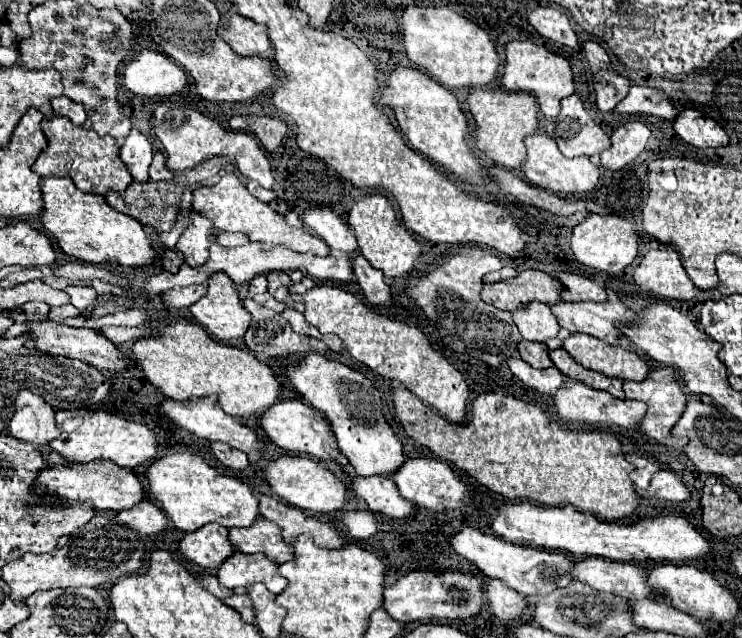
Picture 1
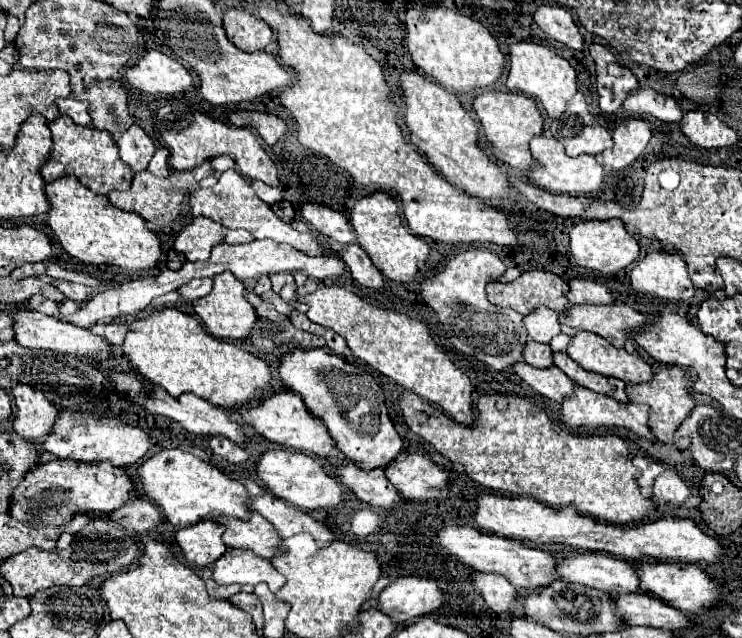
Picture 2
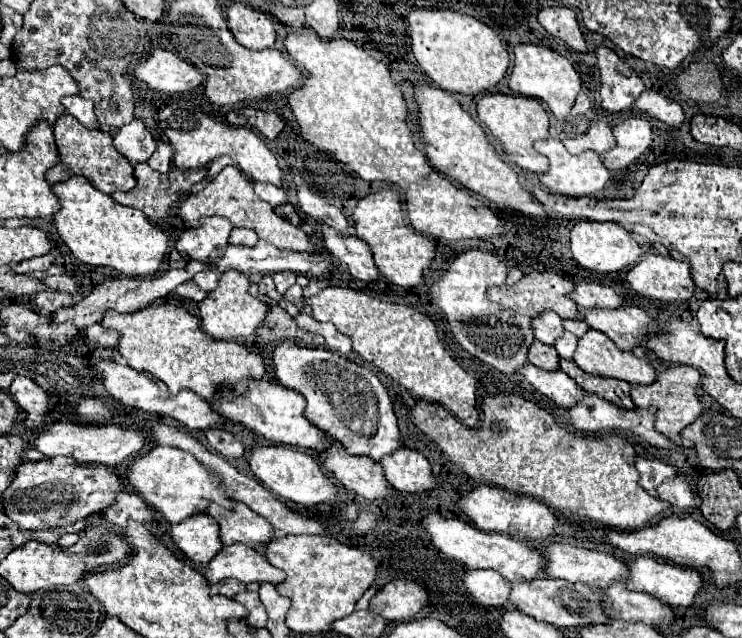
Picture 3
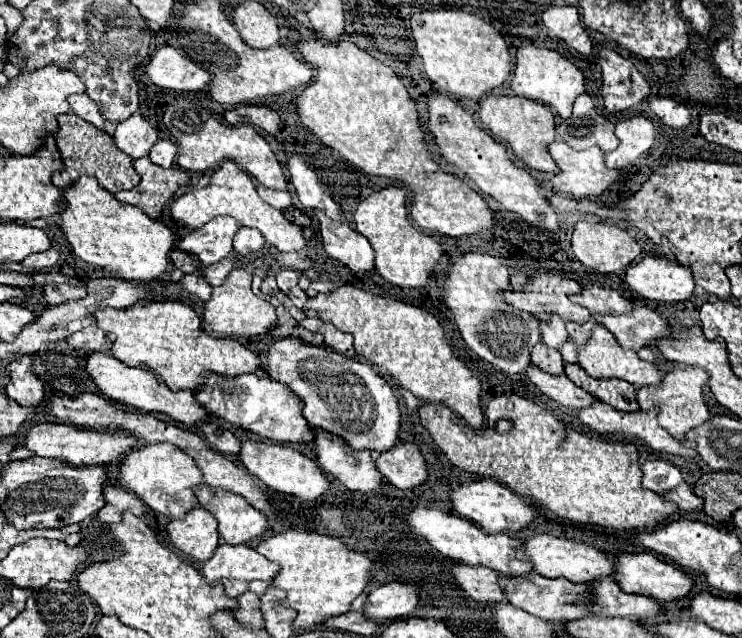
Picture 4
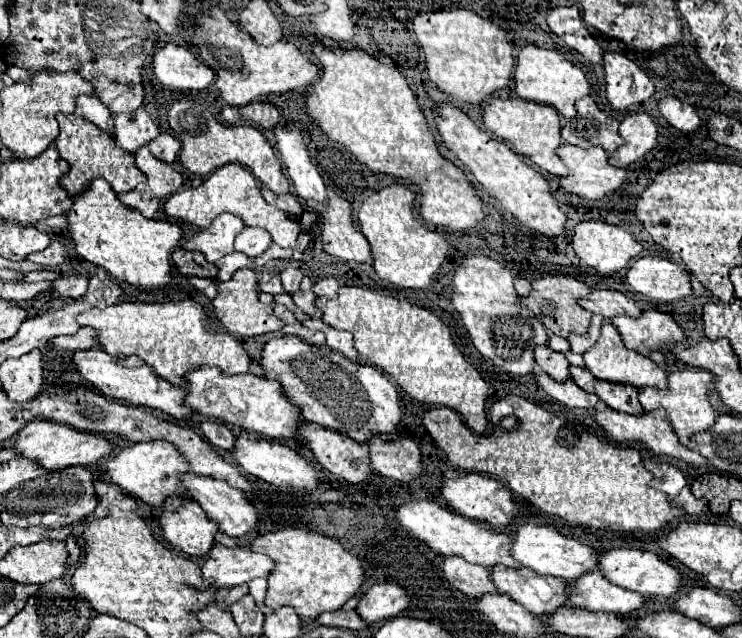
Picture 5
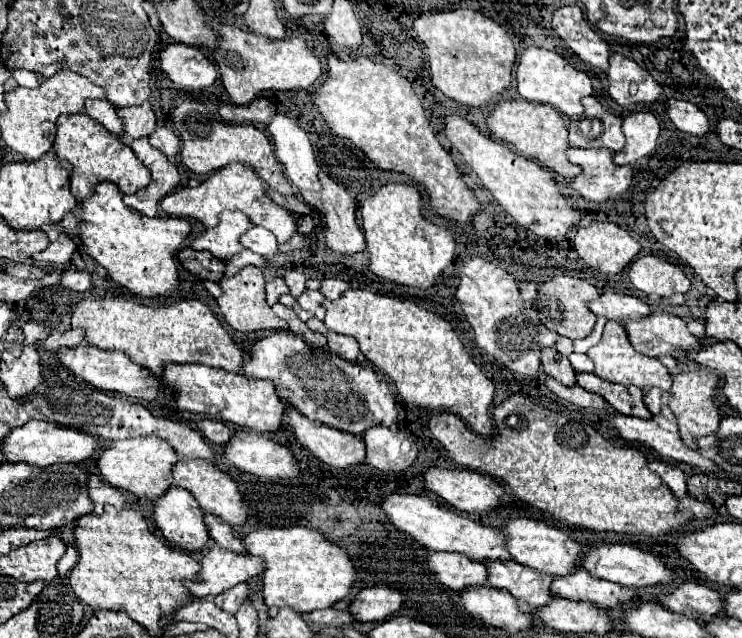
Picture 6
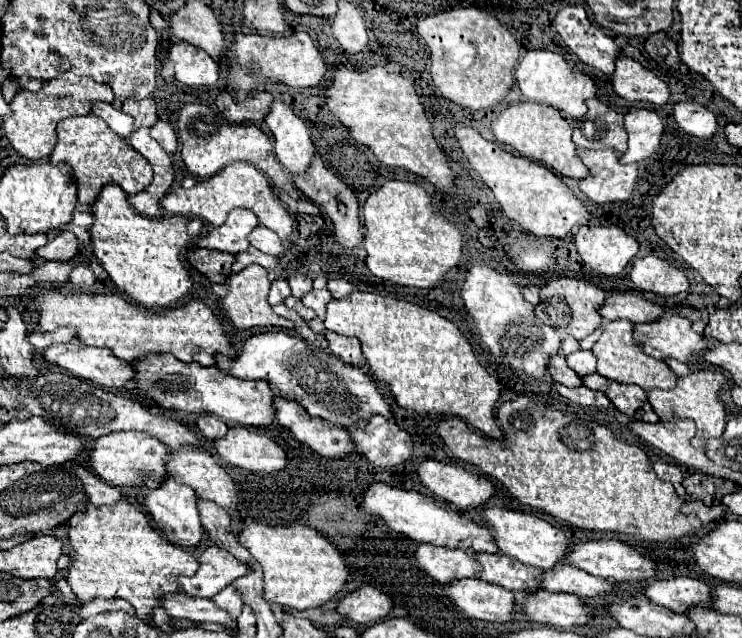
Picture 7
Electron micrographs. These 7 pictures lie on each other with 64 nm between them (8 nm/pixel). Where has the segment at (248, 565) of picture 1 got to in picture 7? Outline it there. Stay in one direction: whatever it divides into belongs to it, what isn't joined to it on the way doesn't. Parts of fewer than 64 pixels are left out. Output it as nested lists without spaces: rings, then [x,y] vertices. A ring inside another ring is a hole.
[[[210,546],[202,552],[200,568],[194,576],[180,576],[180,592],[188,596],[212,598],[222,588],[226,588],[234,578],[244,576],[248,568],[238,562],[230,552],[220,546]]]

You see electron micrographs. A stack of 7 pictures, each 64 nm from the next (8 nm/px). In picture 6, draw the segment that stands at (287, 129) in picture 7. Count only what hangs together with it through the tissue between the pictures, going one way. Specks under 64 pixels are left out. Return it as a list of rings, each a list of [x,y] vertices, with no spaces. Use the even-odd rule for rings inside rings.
[[[276,112],[268,132],[274,138],[274,154],[284,166],[286,176],[300,190],[320,190],[314,148],[298,120],[286,116],[286,112]]]

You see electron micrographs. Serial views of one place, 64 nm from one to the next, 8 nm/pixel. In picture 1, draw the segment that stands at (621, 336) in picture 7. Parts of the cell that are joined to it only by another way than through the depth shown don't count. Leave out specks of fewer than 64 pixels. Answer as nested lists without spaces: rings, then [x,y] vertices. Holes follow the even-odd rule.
[[[572,334],[564,340],[562,348],[584,368],[604,376],[642,382],[650,372],[648,364],[636,352],[622,346],[610,346],[590,334]]]

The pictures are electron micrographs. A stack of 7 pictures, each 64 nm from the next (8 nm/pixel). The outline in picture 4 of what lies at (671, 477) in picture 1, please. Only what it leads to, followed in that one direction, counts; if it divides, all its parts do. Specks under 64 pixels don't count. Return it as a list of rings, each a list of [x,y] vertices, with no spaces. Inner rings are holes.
[[[686,482],[679,484],[674,492],[666,492],[663,497],[666,501],[675,503],[684,512],[702,510],[702,500],[696,498],[696,495]]]

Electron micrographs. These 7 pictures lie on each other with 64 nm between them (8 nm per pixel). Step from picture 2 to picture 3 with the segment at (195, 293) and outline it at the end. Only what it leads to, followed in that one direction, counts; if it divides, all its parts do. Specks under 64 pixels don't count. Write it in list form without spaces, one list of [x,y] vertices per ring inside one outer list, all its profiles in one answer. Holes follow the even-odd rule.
[[[210,266],[210,268],[206,268],[206,270],[202,270],[202,272],[198,272],[192,280],[202,288],[202,290],[206,290],[206,292],[212,292],[214,288],[216,288],[216,284],[218,284],[218,280],[220,280],[220,276],[222,276],[222,272],[216,268],[216,266]]]

